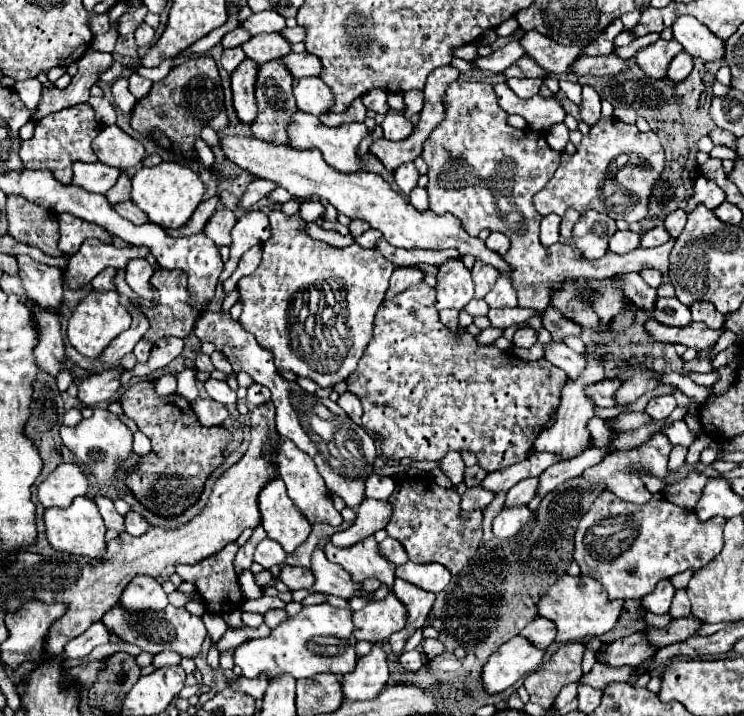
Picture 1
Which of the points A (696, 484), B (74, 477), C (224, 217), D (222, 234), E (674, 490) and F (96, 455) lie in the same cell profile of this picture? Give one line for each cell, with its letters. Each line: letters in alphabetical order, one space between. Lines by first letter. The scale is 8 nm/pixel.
A E
B
C D
F

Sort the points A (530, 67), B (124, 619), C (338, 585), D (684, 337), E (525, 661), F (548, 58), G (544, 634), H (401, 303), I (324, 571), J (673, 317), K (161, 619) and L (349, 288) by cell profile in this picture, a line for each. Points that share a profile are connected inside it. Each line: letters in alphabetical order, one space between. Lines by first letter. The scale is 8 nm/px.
A
B K
C I
D
E
F
G
H
J
L

